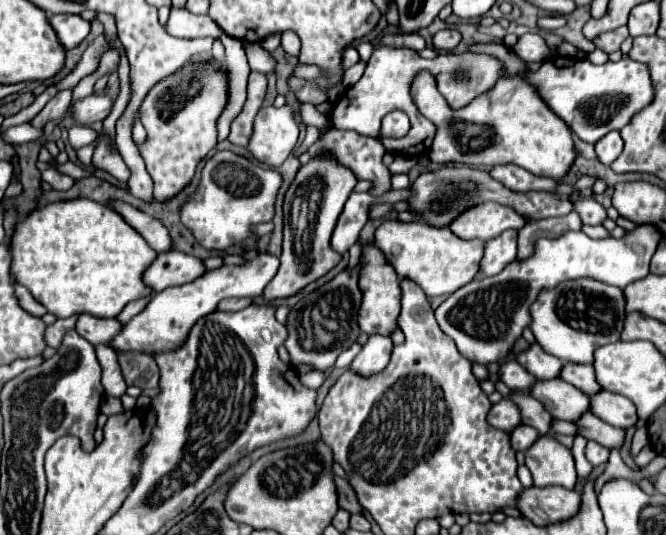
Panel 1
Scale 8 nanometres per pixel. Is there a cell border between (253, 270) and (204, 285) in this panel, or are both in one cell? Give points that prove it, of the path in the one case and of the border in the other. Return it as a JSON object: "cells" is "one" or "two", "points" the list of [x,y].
{"cells":"one","points":[[228,269]]}

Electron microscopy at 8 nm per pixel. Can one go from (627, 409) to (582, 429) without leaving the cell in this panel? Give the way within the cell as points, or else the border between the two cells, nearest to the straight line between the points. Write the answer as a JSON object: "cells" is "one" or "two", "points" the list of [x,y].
{"cells":"two","points":[[589,411],[597,416],[597,418],[607,422],[607,424],[612,424],[624,431]]}

